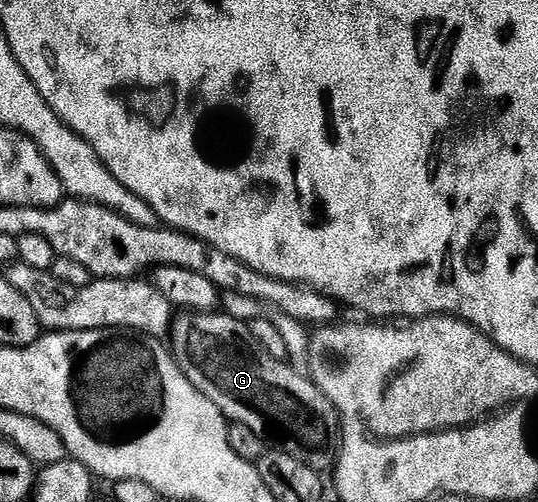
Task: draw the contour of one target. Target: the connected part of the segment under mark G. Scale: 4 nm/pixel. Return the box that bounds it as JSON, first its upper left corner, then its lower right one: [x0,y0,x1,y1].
[171,312,341,472]

